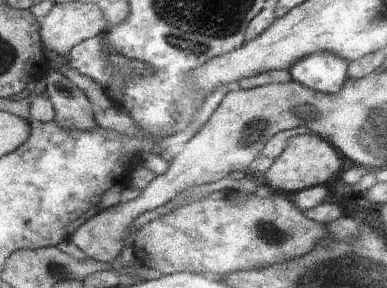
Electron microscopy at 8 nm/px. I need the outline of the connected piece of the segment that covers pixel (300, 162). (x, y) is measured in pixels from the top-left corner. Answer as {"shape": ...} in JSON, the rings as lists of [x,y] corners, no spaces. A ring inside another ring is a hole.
{"shape":[[[317,135],[292,136],[286,144],[286,149],[274,159],[272,166],[264,174],[268,181],[267,185],[276,192],[290,196],[311,187],[326,185],[338,172],[338,162],[340,162],[338,154],[328,141]]]}

